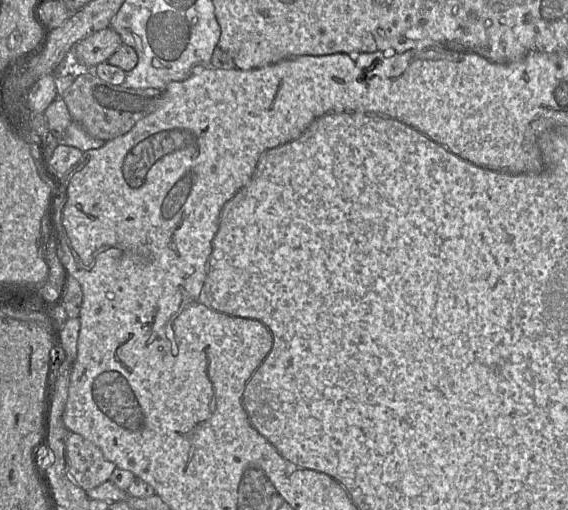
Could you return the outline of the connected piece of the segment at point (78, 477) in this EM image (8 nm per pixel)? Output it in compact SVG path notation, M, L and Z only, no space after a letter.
M76 433L67 438L67 456L71 479L85 491L110 480L117 467L105 459L97 445Z

